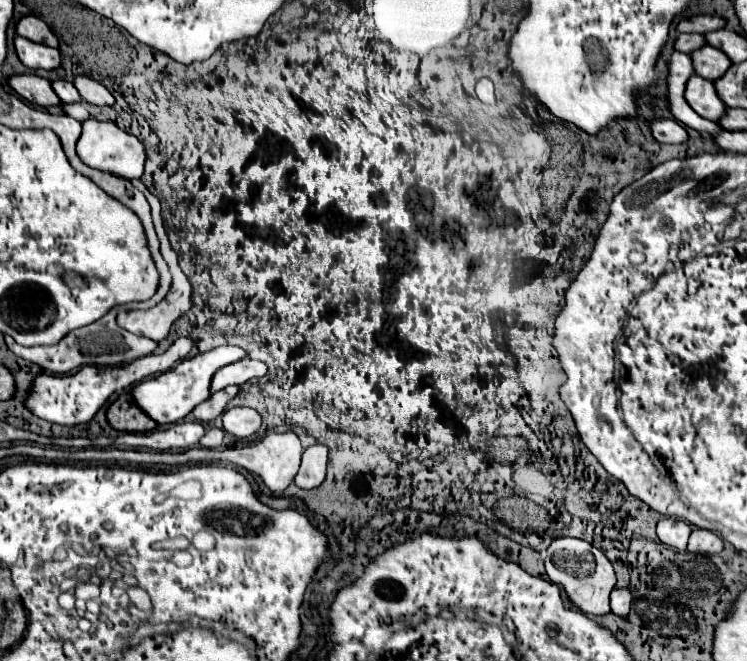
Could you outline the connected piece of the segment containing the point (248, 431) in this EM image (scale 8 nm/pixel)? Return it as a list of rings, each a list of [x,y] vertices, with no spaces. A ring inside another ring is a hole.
[[[233,407],[223,413],[223,429],[235,437],[251,437],[261,427],[261,417],[249,407]]]

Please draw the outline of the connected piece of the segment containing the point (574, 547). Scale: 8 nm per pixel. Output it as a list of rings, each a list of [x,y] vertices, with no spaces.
[[[557,537],[545,551],[545,569],[549,581],[561,585],[569,599],[587,615],[605,615],[609,613],[609,593],[615,587],[615,571],[611,561],[603,551],[591,543],[575,537]]]

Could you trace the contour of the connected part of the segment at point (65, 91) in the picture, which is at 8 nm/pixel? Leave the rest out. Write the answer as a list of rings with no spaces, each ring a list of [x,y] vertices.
[[[59,79],[59,81],[53,81],[51,87],[57,93],[57,97],[61,99],[61,103],[77,103],[79,101],[79,95],[77,95],[77,91],[73,89],[73,85],[69,81]]]

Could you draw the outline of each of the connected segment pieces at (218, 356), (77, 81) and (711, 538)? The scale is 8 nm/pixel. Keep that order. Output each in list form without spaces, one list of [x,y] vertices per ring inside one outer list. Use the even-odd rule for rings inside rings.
[[[231,345],[217,347],[217,349],[211,349],[205,353],[197,353],[193,357],[183,359],[173,369],[157,375],[157,377],[151,377],[151,379],[137,383],[131,389],[131,397],[133,397],[135,405],[139,405],[139,409],[143,409],[143,413],[149,415],[155,423],[159,423],[159,425],[177,423],[183,417],[187,417],[193,407],[203,403],[211,395],[211,391],[209,391],[211,375],[215,375],[215,371],[219,367],[233,363],[235,359],[241,359],[241,357],[245,357],[245,351],[239,347],[231,347]]]
[[[77,75],[75,79],[73,79],[73,85],[75,85],[75,89],[79,91],[79,95],[87,101],[87,103],[91,103],[91,105],[113,105],[115,103],[115,99],[113,99],[113,95],[99,83],[99,81],[95,81],[95,79],[91,79],[91,77],[85,77],[85,75]]]
[[[693,529],[687,549],[691,553],[721,553],[723,551],[723,541],[713,531]]]

